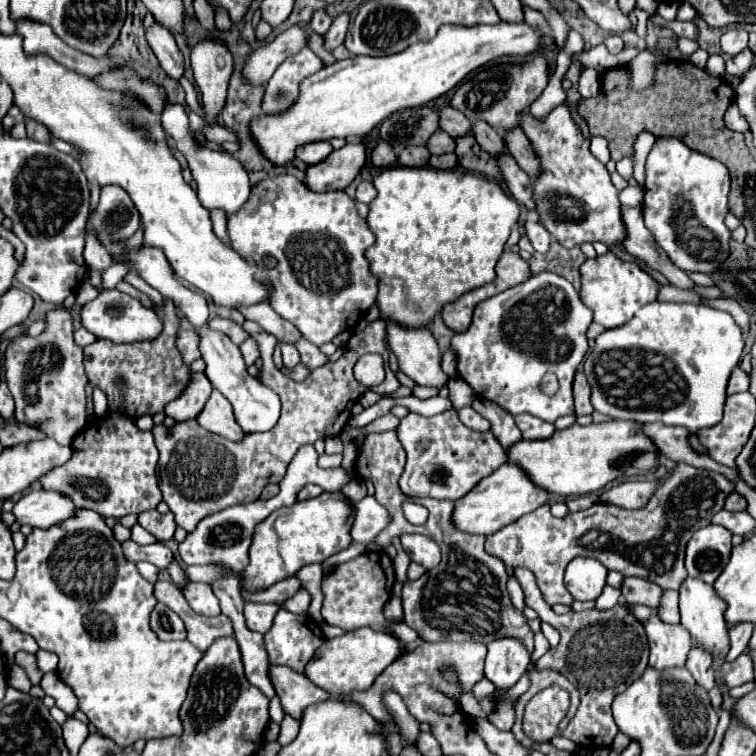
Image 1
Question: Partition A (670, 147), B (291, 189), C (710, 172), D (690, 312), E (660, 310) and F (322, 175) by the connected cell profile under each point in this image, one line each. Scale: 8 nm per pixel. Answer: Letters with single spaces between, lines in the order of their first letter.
A C
B
D E
F

